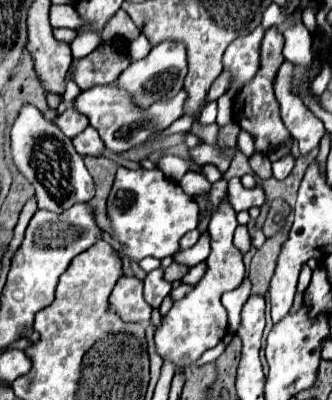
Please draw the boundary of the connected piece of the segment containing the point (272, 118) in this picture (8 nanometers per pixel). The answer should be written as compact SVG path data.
M271 26L265 32L263 38L263 46L261 46L261 68L255 74L255 78L251 82L247 82L247 86L243 86L243 90L239 92L239 96L235 96L235 108L233 108L233 118L235 122L247 130L253 136L255 142L255 150L261 154L269 154L273 150L277 150L283 142L291 140L291 134L285 130L285 124L281 120L281 112L279 112L279 102L273 94L273 80L275 74L279 70L279 66L283 64L283 34L279 32L277 26Z

